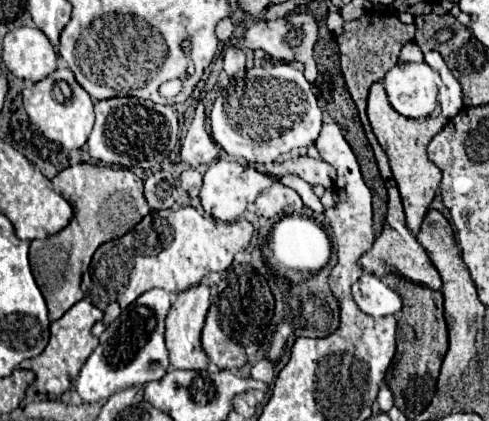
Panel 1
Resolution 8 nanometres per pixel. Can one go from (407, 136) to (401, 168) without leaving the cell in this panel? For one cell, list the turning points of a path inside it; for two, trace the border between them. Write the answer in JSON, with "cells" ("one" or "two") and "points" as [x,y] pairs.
{"cells":"one","points":[[407,154]]}

